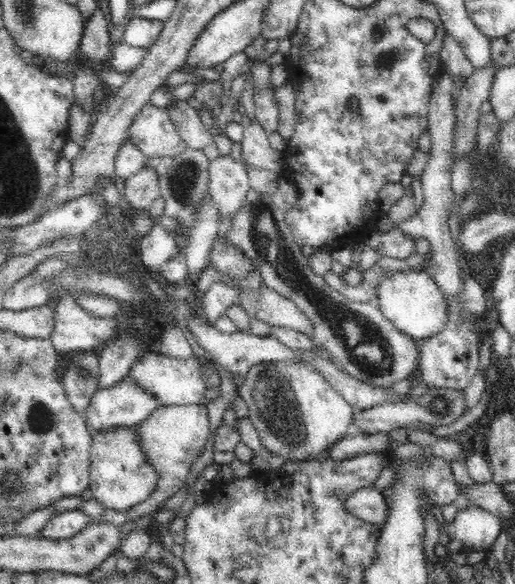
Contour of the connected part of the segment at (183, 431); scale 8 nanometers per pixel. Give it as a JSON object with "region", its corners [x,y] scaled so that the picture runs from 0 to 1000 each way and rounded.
{"region":[[[396,692],[309,693],[307,700],[287,717],[268,724],[260,736],[264,736],[264,753],[276,764],[283,788],[307,808],[307,824],[303,824],[295,848],[283,858],[264,861],[249,872],[250,889],[247,892],[260,892],[264,885],[295,882],[303,872],[317,866],[326,851],[357,832],[377,789],[394,772],[394,765],[408,748],[408,717]]]}

